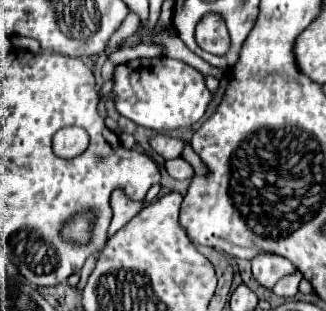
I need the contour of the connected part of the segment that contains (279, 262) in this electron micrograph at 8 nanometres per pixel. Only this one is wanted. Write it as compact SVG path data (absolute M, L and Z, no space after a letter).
M258 253L252 259L252 273L256 277L256 281L268 289L274 287L274 283L288 275L294 273L296 267L292 267L290 261L282 259L282 255L274 255L274 253Z

